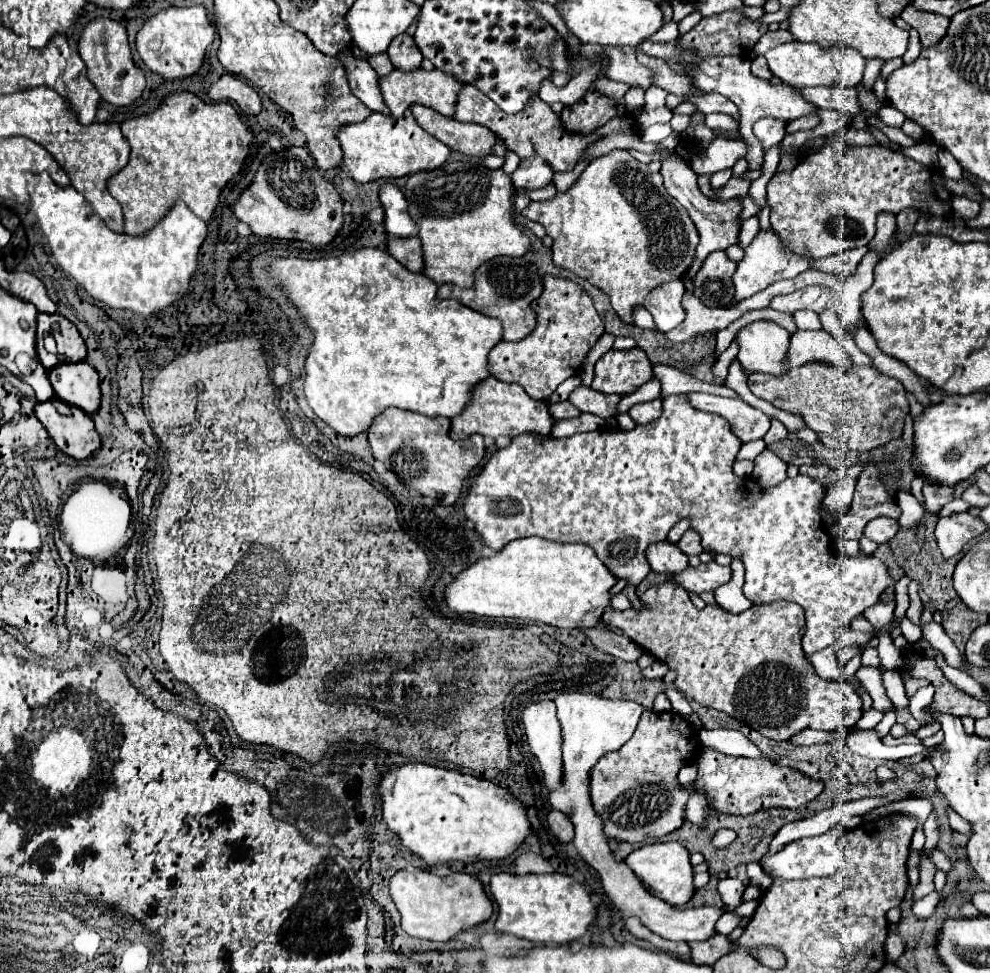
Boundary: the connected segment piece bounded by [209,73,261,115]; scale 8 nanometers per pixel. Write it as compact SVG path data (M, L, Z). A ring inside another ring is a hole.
M221 75L219 81L215 81L209 89L209 97L213 101L233 101L239 105L239 109L245 115L259 115L261 113L261 97L259 93L247 85L245 81L241 81L235 75Z

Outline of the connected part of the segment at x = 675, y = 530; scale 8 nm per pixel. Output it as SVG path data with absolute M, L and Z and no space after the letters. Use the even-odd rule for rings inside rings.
M688 518L682 519L670 529L667 540L671 543L677 544L683 533L689 528L690 520Z

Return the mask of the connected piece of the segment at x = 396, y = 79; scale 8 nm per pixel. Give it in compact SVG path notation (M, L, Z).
M393 67L393 71L385 77L379 79L379 89L383 93L383 99L389 107L389 111L395 117L401 117L401 113L411 105L411 103L423 103L429 105L433 109L437 109L443 115L453 115L455 109L455 101L457 101L457 93L461 89L461 83L451 75L451 73L441 73L441 69L415 69L415 71L401 71L397 67Z

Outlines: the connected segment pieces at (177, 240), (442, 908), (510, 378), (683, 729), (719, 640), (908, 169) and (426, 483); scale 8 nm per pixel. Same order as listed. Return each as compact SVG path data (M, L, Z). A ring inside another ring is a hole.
M29 173L27 183L31 211L37 215L41 231L59 267L71 275L85 291L113 309L131 309L139 315L151 315L175 303L185 291L197 267L197 253L207 235L207 223L201 221L185 203L175 201L173 209L141 237L113 233L97 215L87 199L71 185L61 189L49 173Z
M401 869L391 877L389 893L401 913L403 931L429 941L449 941L459 931L487 921L493 913L483 885L477 877L467 873L449 873L447 877L439 877L433 871Z
M543 275L543 293L541 297L537 297L537 301L533 301L533 311L537 313L537 325L533 333L527 339L515 343L497 343L497 349L491 349L489 353L489 371L493 377L501 381L519 383L533 399L547 399L565 379L571 377L571 373L577 373L589 349L597 343L597 339L605 333L605 329L587 291L575 281L563 277Z
M643 713L633 737L619 751L605 753L591 769L589 793L595 813L603 819L603 833L615 841L637 843L679 829L689 795L679 789L677 773L687 759L695 759L699 747L699 731L679 713Z
M671 581L663 585L655 585L649 591L679 591L679 599L671 595L657 595L649 609L635 611L613 611L607 609L603 613L603 621L611 627L623 631L633 643L637 643L643 651L663 661L669 669L675 671L673 685L689 699L697 701L703 707L711 707L723 713L729 713L739 723L759 731L761 735L773 741L787 741L791 735L811 727L819 731L835 731L835 729L853 729L861 717L861 699L853 687L845 681L827 681L821 679L807 655L801 649L801 633L805 627L803 609L797 603L775 601L767 605L753 605L743 613L729 613L719 605L705 605L697 609L687 591L681 585Z
M839 141L837 145L823 145L819 151L805 155L793 169L777 171L767 183L767 203L771 207L771 227L785 243L785 249L805 253L813 259L869 245L875 235L875 215L879 211L899 213L907 207L915 207L917 211L931 215L945 215L951 211L951 195L943 187L939 173L931 173L927 167L899 151L885 147L857 147L845 141Z
M397 407L385 409L369 429L369 443L373 457L379 459L387 471L391 471L399 481L407 487L417 489L423 497L429 497L441 505L453 505L461 493L465 477L469 477L471 469L483 461L485 445L481 435L467 437L465 441L449 439L451 421L443 417L425 417L413 411L401 411ZM381 423L389 423L387 427ZM375 437L379 437L375 441Z

